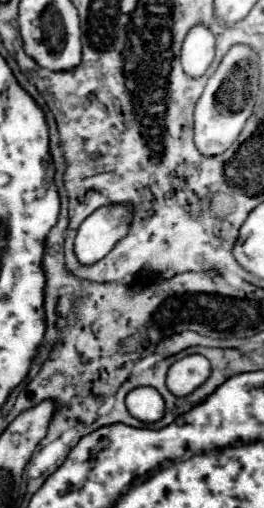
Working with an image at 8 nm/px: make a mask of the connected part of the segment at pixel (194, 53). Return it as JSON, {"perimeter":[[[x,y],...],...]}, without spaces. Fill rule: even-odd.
{"perimeter":[[[195,26],[181,50],[181,66],[189,78],[201,78],[215,56],[215,38],[205,26]]]}

